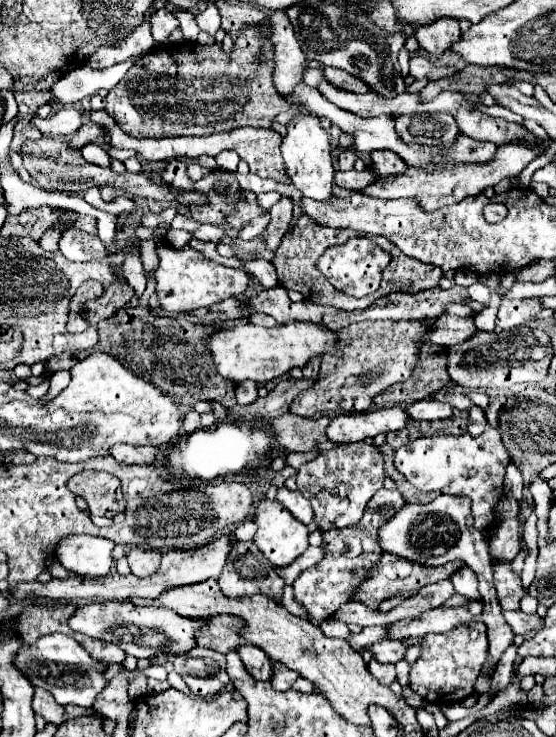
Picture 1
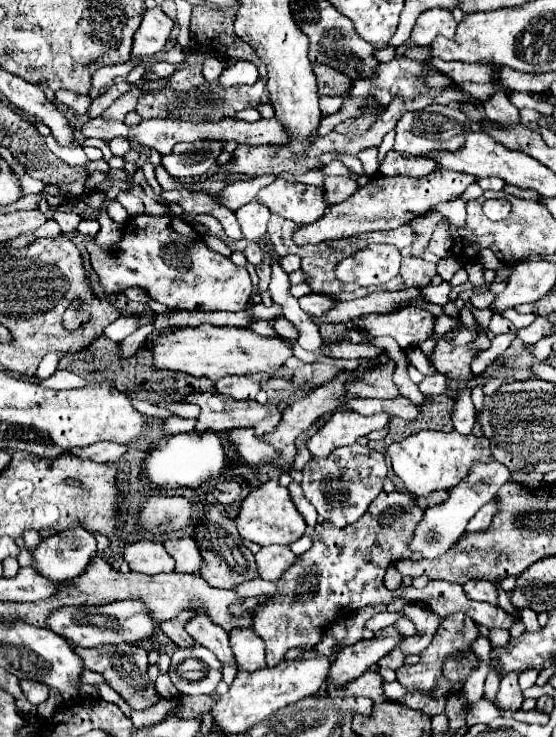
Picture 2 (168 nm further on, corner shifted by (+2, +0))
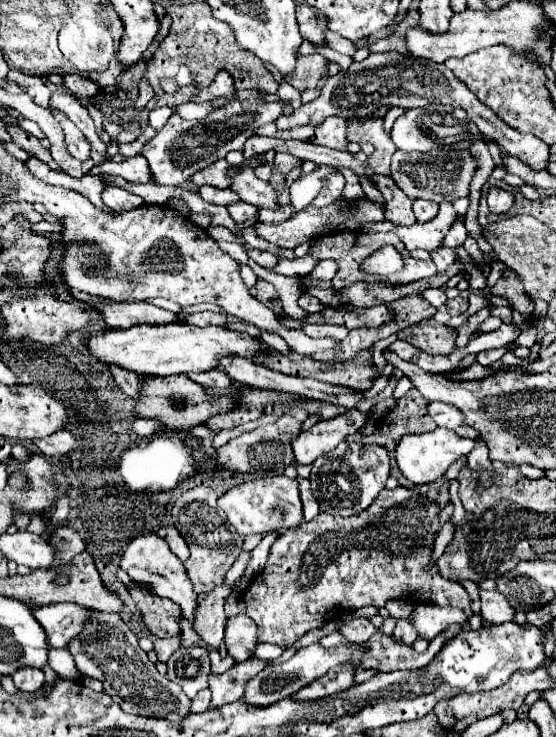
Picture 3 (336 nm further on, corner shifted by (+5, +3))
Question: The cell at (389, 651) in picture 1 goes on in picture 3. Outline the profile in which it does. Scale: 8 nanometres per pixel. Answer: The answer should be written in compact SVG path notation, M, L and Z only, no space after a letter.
M417 604L411 616L419 636L427 640L433 640L451 624L469 624L469 616L461 608L435 608L433 604Z

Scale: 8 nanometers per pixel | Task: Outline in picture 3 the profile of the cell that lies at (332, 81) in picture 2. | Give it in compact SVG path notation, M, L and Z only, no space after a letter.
M311 54L311 56L299 56L297 58L297 68L293 70L293 76L289 76L289 80L285 80L285 82L289 82L291 86L295 86L297 90L309 90L309 88L315 88L317 86L317 82L319 82L319 78L323 76L327 72L327 60L321 56L321 54Z

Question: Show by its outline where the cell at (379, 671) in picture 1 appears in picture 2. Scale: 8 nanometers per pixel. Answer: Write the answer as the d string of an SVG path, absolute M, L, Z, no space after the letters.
M394 647L386 657L382 657L378 661L378 667L388 667L388 669L394 669L396 671L402 663L404 663L404 655L402 655L402 651L398 647Z

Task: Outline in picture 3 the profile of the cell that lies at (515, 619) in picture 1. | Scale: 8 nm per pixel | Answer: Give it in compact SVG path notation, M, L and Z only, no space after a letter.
M399 486L395 490L383 490L377 500L365 508L365 512L343 518L331 514L319 514L311 522L301 522L297 528L281 534L269 552L267 568L263 568L241 594L245 602L245 612L259 628L259 642L269 642L275 646L293 646L309 630L321 628L333 616L343 616L363 606L381 608L389 600L413 600L433 602L437 606L457 606L469 608L467 590L455 582L445 580L437 572L437 564L431 562L435 536L439 534L439 512L441 508L419 494L415 488Z

